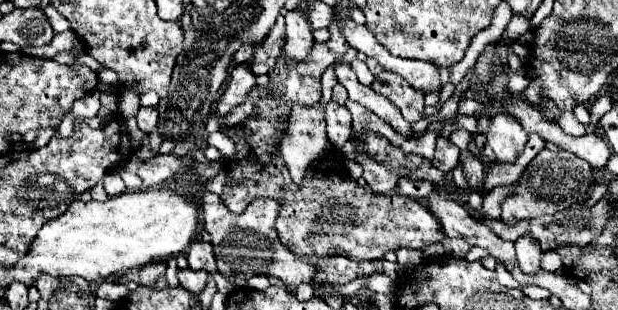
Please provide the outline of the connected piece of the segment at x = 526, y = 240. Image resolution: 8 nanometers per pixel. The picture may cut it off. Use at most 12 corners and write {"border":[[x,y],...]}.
{"border":[[526,233],[514,243],[520,269],[534,275],[540,269],[538,241]]}

